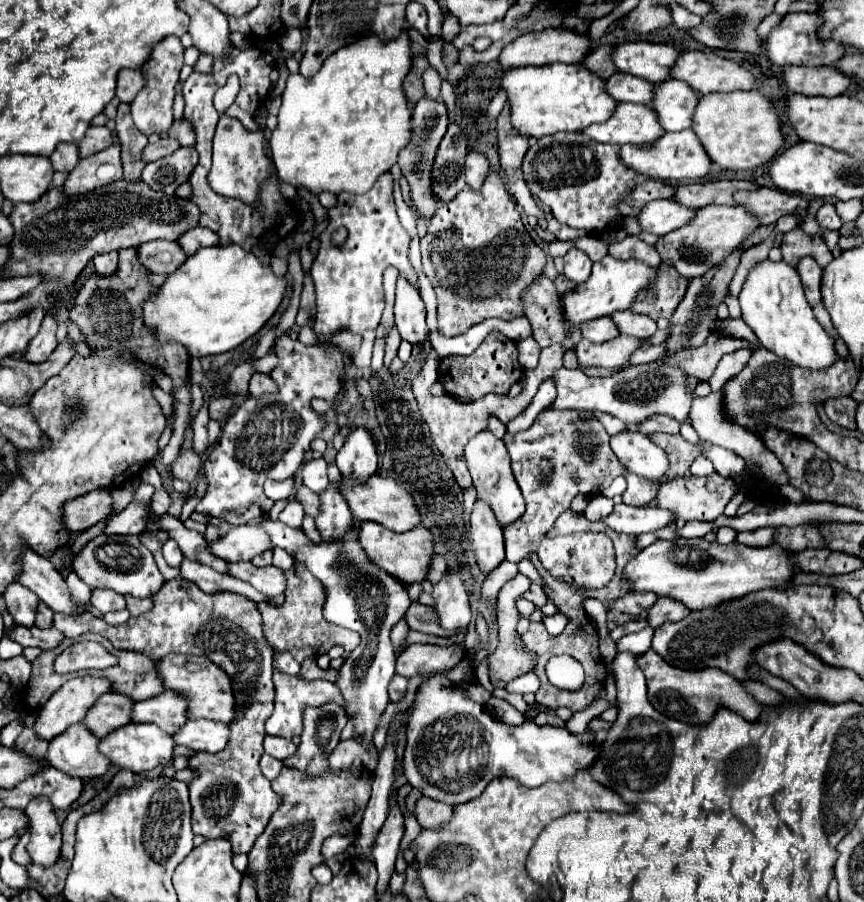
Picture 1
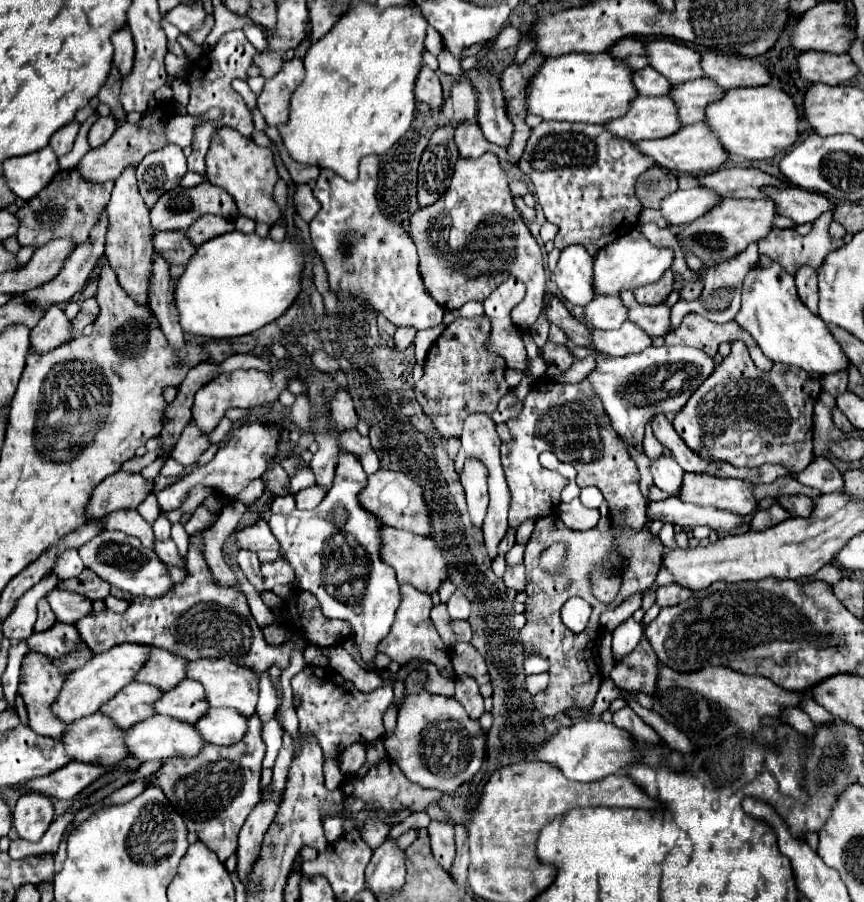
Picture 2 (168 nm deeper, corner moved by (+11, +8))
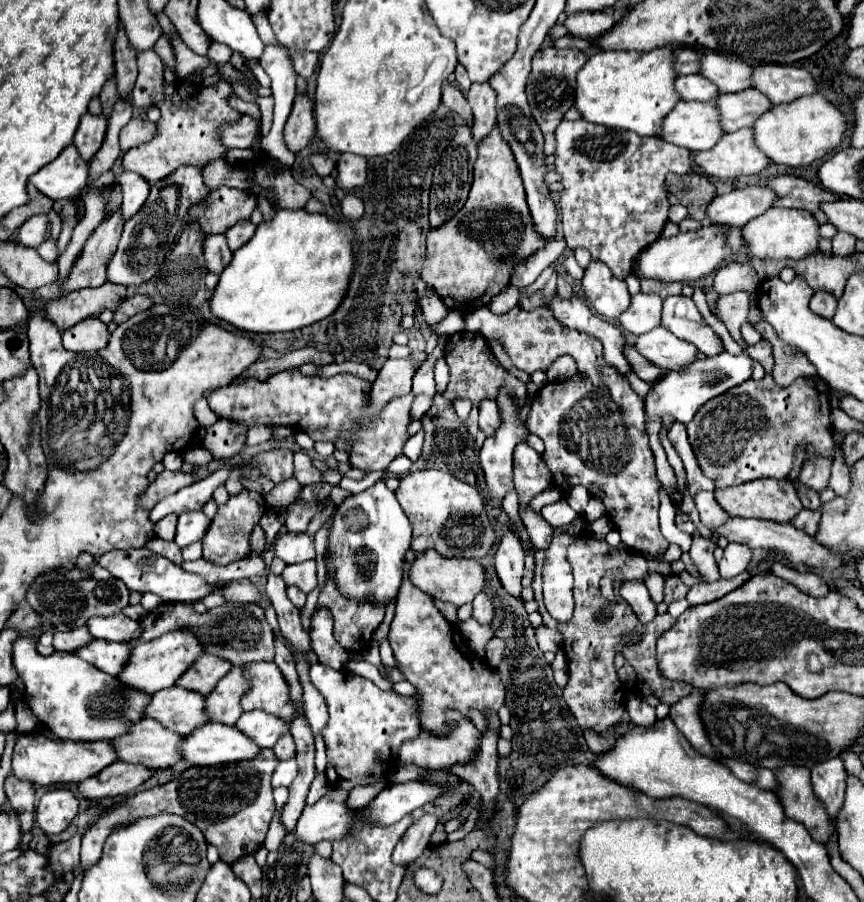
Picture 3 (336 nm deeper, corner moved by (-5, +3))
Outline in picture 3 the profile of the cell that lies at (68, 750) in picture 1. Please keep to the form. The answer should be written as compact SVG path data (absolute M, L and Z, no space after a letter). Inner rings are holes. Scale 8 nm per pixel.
M142 718L132 730L114 738L118 758L132 764L144 764L154 770L172 768L180 762L180 742L184 738L152 718Z

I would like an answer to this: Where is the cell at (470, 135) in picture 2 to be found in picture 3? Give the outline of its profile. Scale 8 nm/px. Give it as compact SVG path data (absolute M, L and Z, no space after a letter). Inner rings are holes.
M472 84L466 100L474 112L472 136L480 142L496 126L496 92L490 84Z

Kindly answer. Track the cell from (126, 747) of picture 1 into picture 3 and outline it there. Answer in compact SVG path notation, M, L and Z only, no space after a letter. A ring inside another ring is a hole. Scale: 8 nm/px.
M210 722L208 726L194 730L192 736L186 736L182 742L182 756L194 764L194 766L220 766L228 762L242 762L242 760L254 760L260 752L260 746L242 734L236 726L226 726L218 722Z

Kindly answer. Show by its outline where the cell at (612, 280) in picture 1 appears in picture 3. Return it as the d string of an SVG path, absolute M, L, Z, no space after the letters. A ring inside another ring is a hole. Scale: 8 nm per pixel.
M704 224L696 232L680 232L672 238L658 238L636 260L634 274L638 278L656 278L662 282L696 282L708 276L728 256L728 228L720 224Z

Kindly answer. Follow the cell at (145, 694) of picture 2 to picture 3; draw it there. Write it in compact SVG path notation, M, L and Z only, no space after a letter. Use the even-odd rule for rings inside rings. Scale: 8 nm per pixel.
M180 686L156 692L148 704L146 716L176 730L180 736L188 736L210 722L210 716L206 714L206 696Z

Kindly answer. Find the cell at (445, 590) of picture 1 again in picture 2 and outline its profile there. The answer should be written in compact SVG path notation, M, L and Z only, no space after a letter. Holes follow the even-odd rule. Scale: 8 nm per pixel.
M456 589L452 593L446 607L448 607L448 613L450 613L452 619L468 619L468 615L470 615L470 603L468 603L468 599L464 597L464 593L460 589Z

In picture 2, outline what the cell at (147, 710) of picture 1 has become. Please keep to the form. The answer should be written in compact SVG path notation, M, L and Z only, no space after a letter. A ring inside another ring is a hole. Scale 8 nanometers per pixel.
M182 679L154 703L156 713L180 719L184 723L194 723L206 713L206 709L208 703L204 701L204 687L192 679Z

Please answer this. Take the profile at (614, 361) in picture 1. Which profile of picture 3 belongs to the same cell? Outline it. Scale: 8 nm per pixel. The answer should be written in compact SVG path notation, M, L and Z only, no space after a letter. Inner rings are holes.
M658 326L636 338L634 344L640 354L644 354L650 362L656 362L662 370L682 370L696 360L698 348L692 342L686 342L664 326Z

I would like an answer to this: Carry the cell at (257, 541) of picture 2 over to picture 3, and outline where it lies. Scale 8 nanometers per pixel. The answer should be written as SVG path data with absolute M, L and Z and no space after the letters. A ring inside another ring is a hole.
M280 534L280 538L274 542L274 552L286 564L298 564L316 558L314 540L308 534Z

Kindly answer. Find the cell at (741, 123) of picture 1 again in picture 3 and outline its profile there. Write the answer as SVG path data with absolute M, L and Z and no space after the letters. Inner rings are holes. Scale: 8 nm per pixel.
M812 94L790 104L778 104L772 112L762 114L754 124L754 136L760 150L764 150L772 162L800 168L834 152L842 144L846 126L846 116L834 104L830 104L822 94Z

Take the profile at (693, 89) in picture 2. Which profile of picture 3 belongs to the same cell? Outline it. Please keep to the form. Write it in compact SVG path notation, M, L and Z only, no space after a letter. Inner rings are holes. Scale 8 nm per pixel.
M754 88L736 94L722 94L716 104L722 112L722 126L726 132L752 128L756 118L760 118L774 106L762 92Z

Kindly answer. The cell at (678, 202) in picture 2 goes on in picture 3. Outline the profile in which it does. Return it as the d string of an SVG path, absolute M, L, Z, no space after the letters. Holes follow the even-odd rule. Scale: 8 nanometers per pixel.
M715 183L716 198L708 204L708 218L712 224L744 226L752 218L762 216L776 202L776 192L768 186L730 187Z

